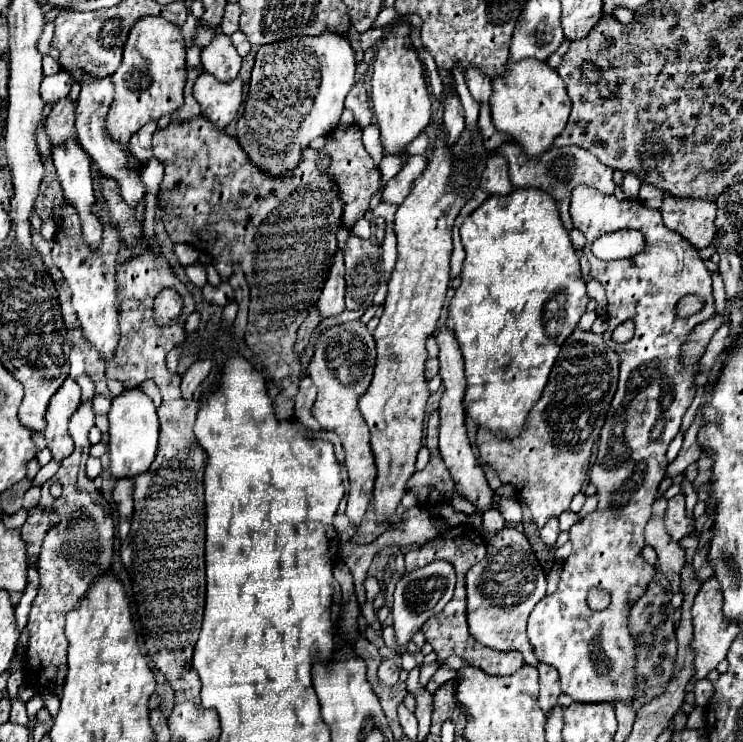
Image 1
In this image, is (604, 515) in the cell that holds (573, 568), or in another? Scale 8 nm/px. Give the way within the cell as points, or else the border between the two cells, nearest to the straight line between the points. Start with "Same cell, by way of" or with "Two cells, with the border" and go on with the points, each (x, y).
Same cell, by way of (588, 556)

